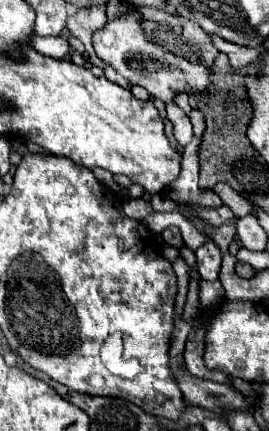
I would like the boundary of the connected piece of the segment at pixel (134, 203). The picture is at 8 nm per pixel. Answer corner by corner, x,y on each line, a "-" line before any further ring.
142,197
130,198
123,205
123,212
127,217
143,221
148,215
154,213
150,201
145,201

